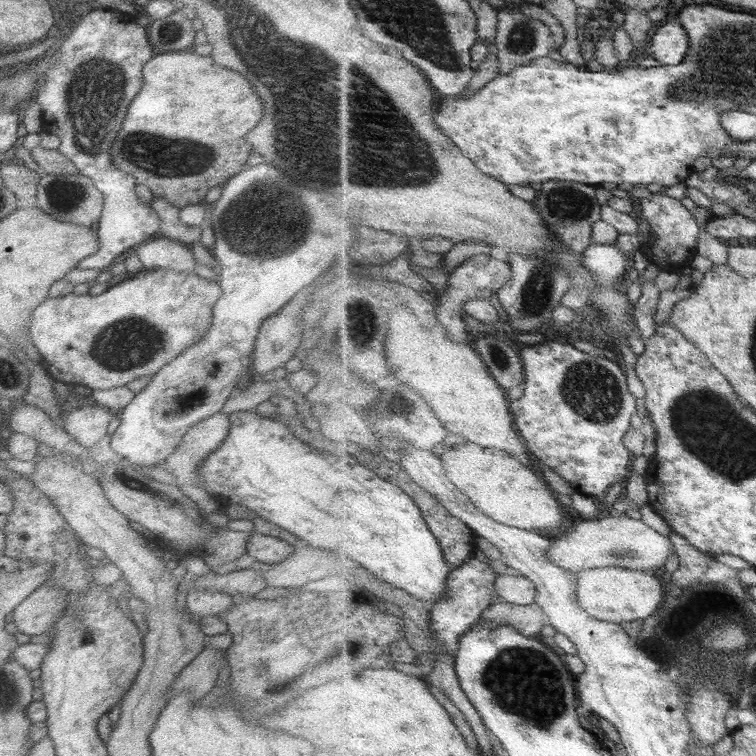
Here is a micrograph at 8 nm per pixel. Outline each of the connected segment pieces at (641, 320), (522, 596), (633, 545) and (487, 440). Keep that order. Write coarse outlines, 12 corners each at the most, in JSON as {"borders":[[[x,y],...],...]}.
{"borders":[[[646,282],[637,302],[645,340],[658,334],[656,314],[662,290]],[[499,574],[497,591],[508,603],[530,606],[538,586],[522,574]],[[627,513],[584,520],[548,557],[574,573],[653,571],[675,551]],[[390,313],[400,380],[448,430],[538,468],[507,390],[475,346]]]}

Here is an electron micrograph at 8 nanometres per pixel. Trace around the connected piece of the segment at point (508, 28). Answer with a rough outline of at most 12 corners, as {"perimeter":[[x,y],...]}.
{"perimeter":[[501,10],[501,75],[556,48],[552,28],[520,10]]}

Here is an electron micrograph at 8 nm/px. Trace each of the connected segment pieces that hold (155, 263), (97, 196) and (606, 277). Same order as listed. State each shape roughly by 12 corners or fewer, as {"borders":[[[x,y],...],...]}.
{"borders":[[[151,237],[136,250],[148,269],[193,273],[197,263],[180,241]],[[45,174],[36,206],[55,220],[92,226],[104,194],[78,174]],[[593,243],[592,284],[616,284],[632,265],[615,244]]]}

